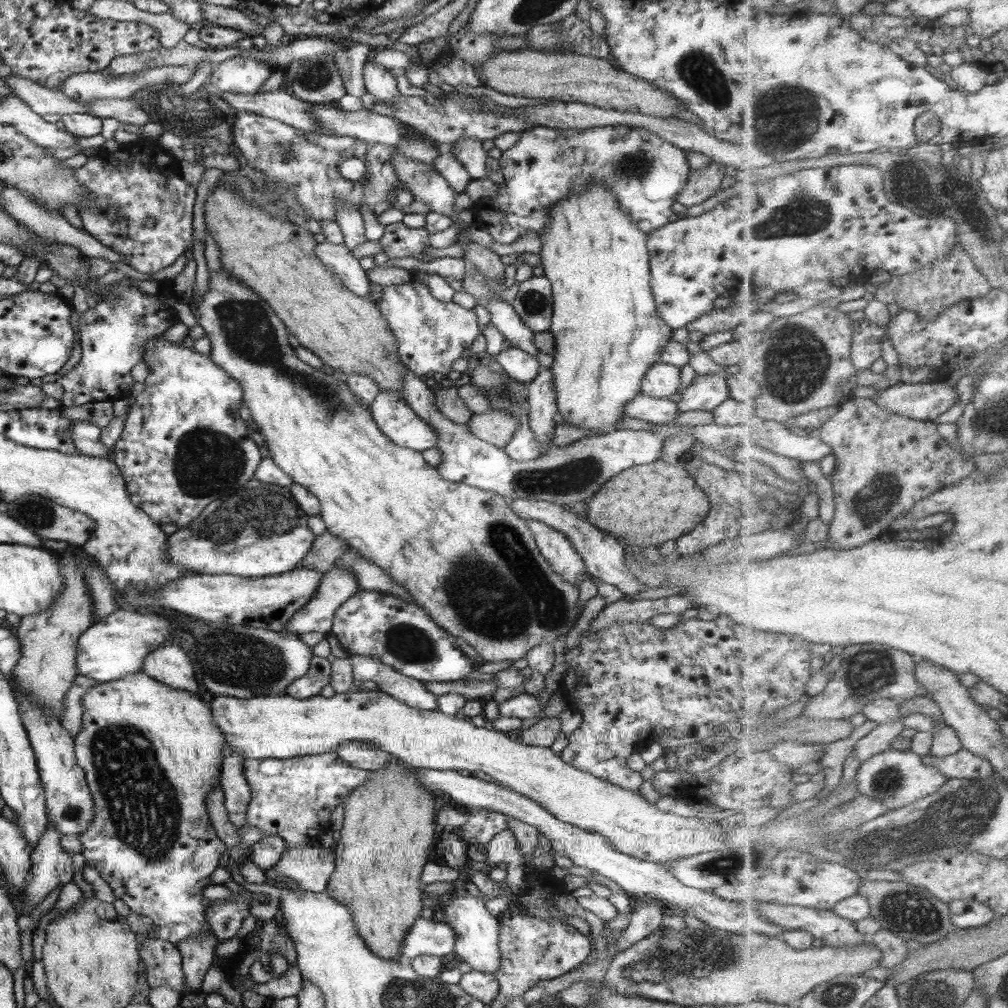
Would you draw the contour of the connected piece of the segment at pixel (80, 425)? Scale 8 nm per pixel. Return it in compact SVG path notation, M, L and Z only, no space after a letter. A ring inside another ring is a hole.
M75 420L70 425L70 436L74 440L78 454L96 458L113 458L113 448L106 448L100 442L101 428L90 421Z

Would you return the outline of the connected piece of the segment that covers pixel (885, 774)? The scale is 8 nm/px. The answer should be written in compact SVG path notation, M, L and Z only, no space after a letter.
M889 749L862 762L858 773L860 794L880 799L892 807L892 810L913 805L916 801L936 794L949 781L949 777L940 772L940 768L928 764L927 758L911 750Z

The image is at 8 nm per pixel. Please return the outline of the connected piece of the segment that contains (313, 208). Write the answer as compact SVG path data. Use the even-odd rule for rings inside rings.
M243 111L237 112L232 128L233 142L249 166L264 172L270 184L276 184L276 180L288 184L288 192L294 192L296 200L302 205L304 216L309 214L318 222L336 222L337 201L334 198L339 197L350 200L358 211L361 210L361 204L366 203L368 209L378 217L391 208L388 192L402 187L402 181L392 165L393 153L398 150L397 146L370 144L365 162L366 181L352 181L340 175L338 166L343 159L341 152L321 148L311 141L310 134L305 134L284 122Z

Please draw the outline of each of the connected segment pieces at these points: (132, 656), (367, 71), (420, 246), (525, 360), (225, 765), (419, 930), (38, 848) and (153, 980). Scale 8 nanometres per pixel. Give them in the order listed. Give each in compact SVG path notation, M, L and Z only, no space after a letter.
M120 605L120 610L112 612L99 622L92 624L79 638L76 651L78 675L88 676L98 683L113 682L144 668L144 657L160 643L174 640L168 620L156 614L140 614L138 611Z
M366 62L363 71L365 88L372 97L380 103L396 105L400 101L401 94L397 88L397 80L388 69Z
M404 222L385 226L383 236L379 239L384 251L390 260L411 256L423 262L432 261L434 255L428 254L424 247L430 247L430 234L424 228L412 228Z
M502 348L502 351L494 359L510 378L524 382L524 384L532 382L540 372L537 358L519 348Z
M227 750L220 769L220 786L224 793L224 806L228 820L233 826L241 828L246 821L246 811L248 810L248 801L252 795L252 788L246 782L244 776L244 758L234 752Z
M418 917L408 934L404 935L404 943L400 945L401 961L410 961L416 956L446 956L454 952L456 932L442 920L430 921Z
M48 820L48 829L40 838L32 851L32 863L28 869L28 886L24 889L24 903L22 903L22 915L29 915L34 908L44 902L44 899L58 886L65 886L73 880L74 867L70 855L60 846L60 837L64 836L52 826L52 820Z
M142 936L139 958L146 969L150 988L170 986L183 995L184 969L182 969L182 957L176 945L158 937Z

